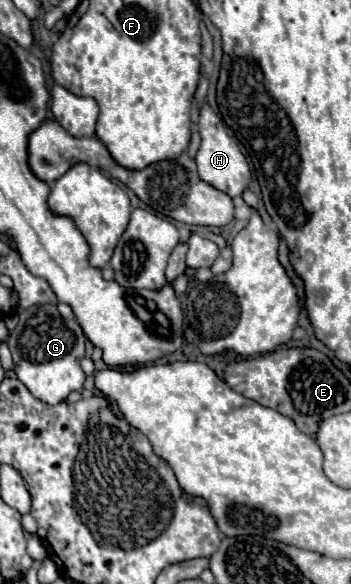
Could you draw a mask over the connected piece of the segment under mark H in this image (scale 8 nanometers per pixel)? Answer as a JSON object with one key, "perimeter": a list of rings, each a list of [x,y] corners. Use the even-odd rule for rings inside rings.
{"perimeter":[[[202,104],[200,112],[198,112],[196,126],[198,126],[200,138],[202,138],[202,144],[200,144],[200,150],[198,150],[198,156],[196,156],[198,176],[204,182],[212,184],[214,188],[226,192],[232,198],[240,196],[242,190],[250,184],[250,168],[248,168],[248,162],[246,162],[244,154],[240,152],[238,144],[228,136],[226,126],[222,124],[222,118],[208,104]]]}

